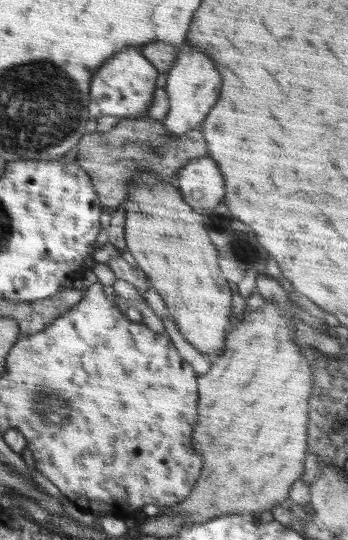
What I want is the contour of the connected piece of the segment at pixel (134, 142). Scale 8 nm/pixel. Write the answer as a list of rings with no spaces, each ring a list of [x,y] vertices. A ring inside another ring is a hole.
[[[124,118],[108,132],[87,132],[78,142],[76,154],[77,158],[73,161],[90,175],[102,210],[111,213],[126,200],[128,184],[132,176],[138,176],[136,170],[146,170],[158,180],[174,184],[178,170],[190,160],[208,157],[208,146],[200,128],[172,138],[163,120]]]

